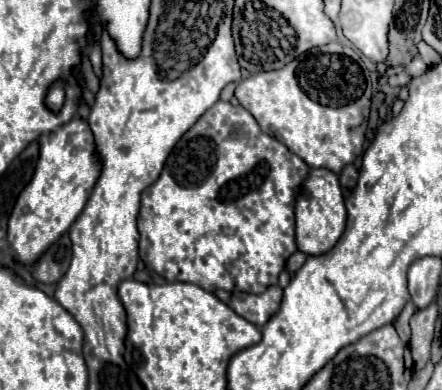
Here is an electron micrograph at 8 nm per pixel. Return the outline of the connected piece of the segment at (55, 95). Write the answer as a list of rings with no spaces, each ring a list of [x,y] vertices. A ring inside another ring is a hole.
[[[56,82],[56,84],[50,86],[48,96],[46,96],[46,104],[54,112],[58,112],[62,108],[62,104],[64,104],[64,84],[62,82]]]

